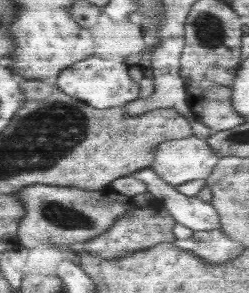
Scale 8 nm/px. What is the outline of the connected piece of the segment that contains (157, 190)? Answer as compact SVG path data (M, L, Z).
M150 167L133 171L129 176L143 180L147 186L147 198L161 203L177 223L198 233L220 229L220 217L211 202L183 195Z

